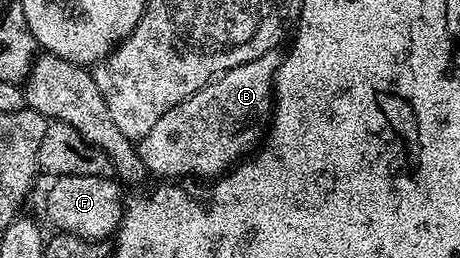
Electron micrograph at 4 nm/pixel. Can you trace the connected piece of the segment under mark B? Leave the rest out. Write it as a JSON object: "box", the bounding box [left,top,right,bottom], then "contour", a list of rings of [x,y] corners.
{"box":[137,50,282,180],"contour":[[[269,50],[263,56],[247,64],[239,64],[226,74],[208,82],[202,90],[195,92],[183,104],[175,104],[171,112],[162,118],[137,143],[137,155],[143,160],[150,175],[158,174],[161,180],[213,180],[230,171],[238,162],[250,157],[260,147],[263,135],[271,121],[273,112],[273,77],[281,63],[282,55]]]}

